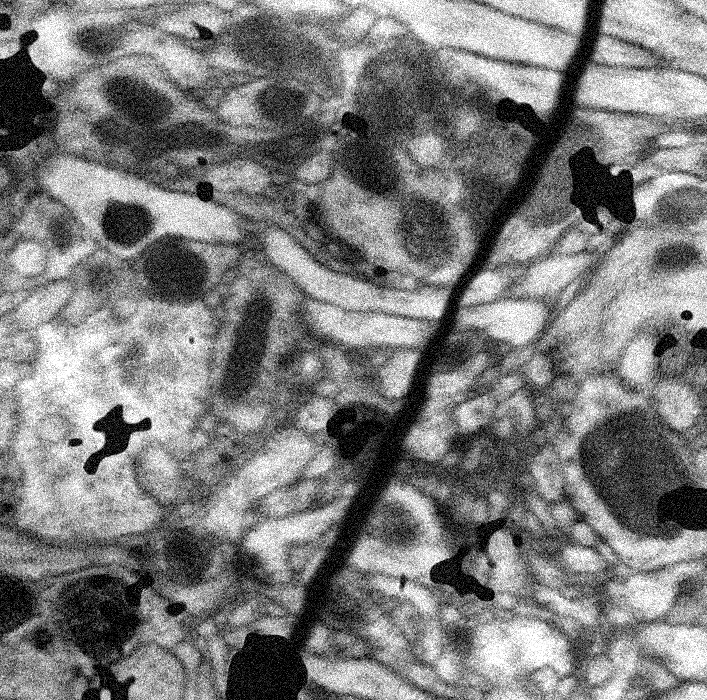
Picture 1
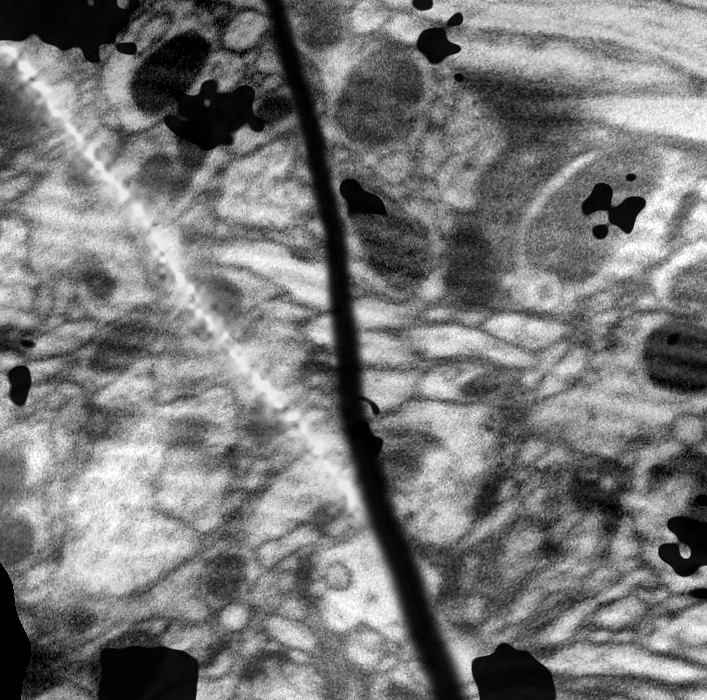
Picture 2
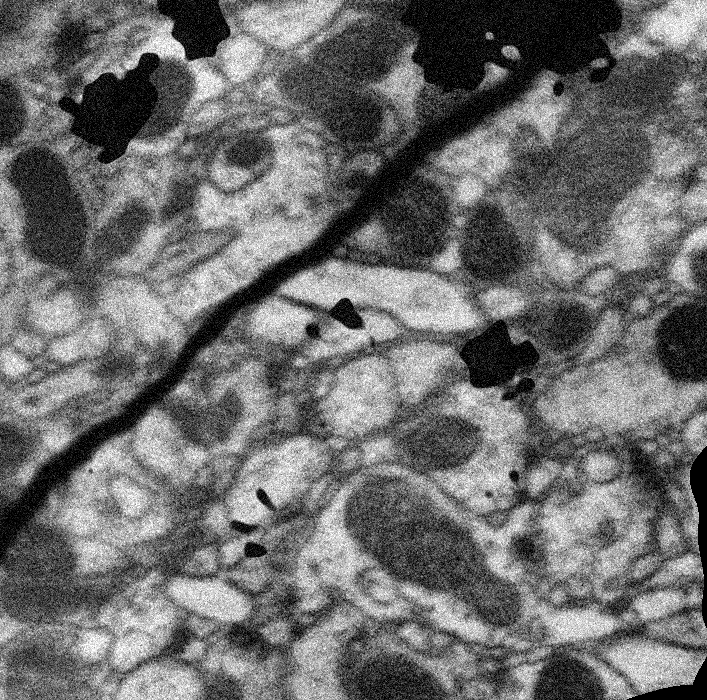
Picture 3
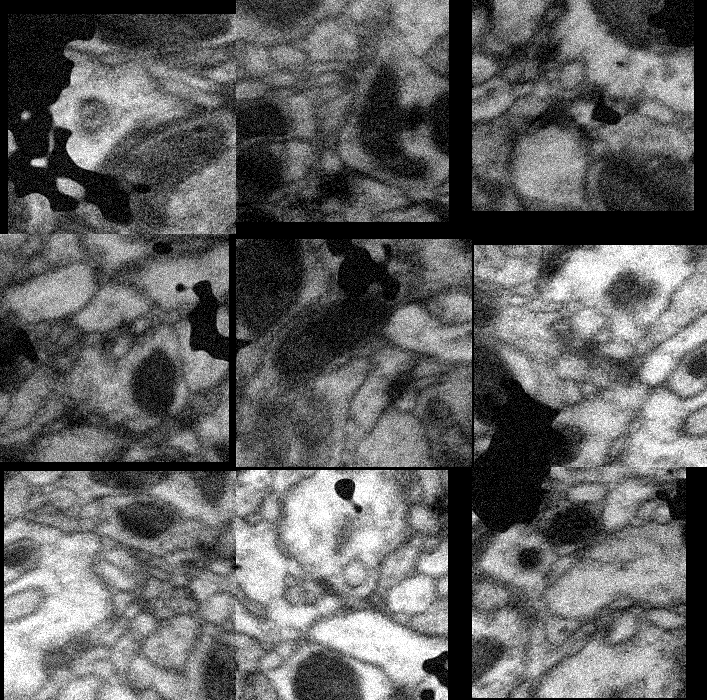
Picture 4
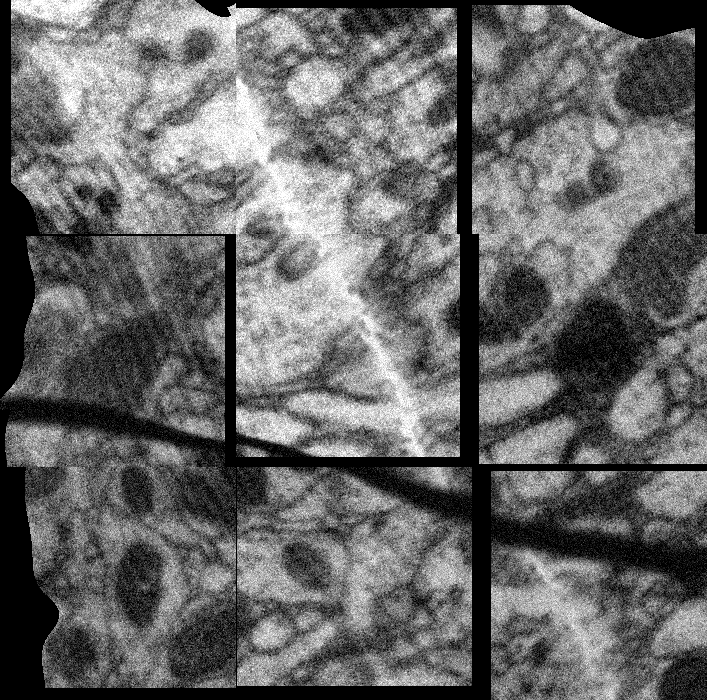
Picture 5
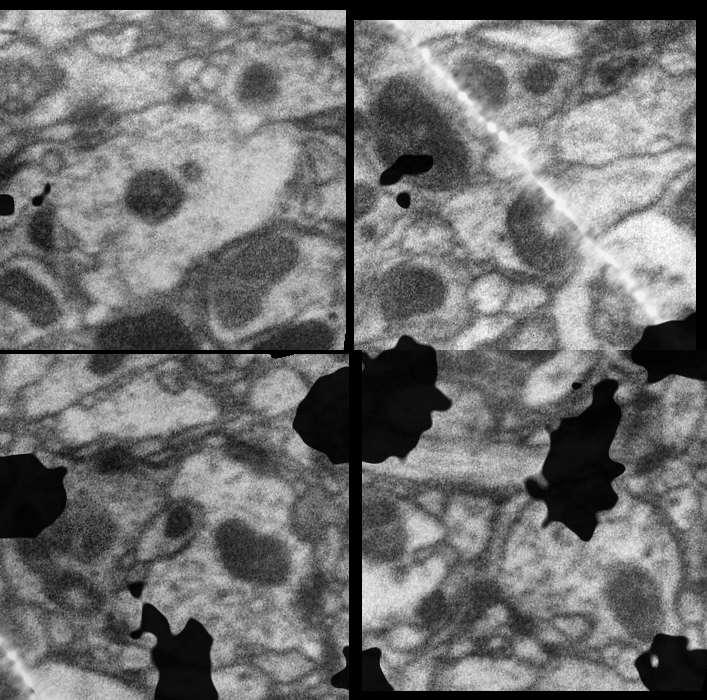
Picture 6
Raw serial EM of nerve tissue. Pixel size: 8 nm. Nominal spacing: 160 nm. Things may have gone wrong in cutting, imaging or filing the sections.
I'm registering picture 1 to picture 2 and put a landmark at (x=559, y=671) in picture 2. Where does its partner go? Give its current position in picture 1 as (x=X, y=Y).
(x=550, y=614)

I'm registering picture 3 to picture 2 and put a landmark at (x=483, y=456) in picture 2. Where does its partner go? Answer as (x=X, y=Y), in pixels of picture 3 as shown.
(x=508, y=439)

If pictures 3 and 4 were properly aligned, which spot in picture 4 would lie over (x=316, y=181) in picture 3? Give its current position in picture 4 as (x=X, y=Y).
(x=89, y=573)

